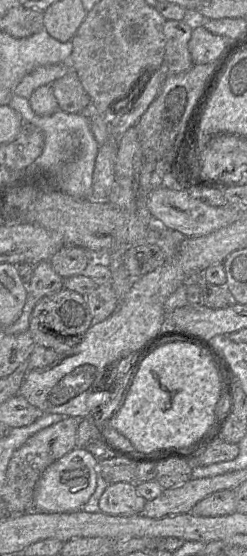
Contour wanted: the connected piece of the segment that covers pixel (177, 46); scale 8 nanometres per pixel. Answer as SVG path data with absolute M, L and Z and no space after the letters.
M189 18L183 20L166 20L163 33L166 39L164 61L158 68L164 71L164 81L167 75L177 75L188 71L193 67L192 56L188 49L188 43L190 41L193 31L193 25L190 23Z

